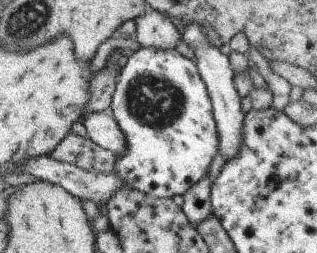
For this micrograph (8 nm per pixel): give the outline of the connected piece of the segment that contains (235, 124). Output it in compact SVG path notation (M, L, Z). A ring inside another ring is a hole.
M186 23L184 32L181 34L181 41L190 47L194 53L193 64L202 83L205 85L207 96L211 103L211 114L217 131L219 152L227 161L235 156L241 144L241 127L244 116L244 113L241 112L241 98L238 97L232 83L234 73L227 57L224 54L220 54L218 47L210 44L205 30L200 25Z

